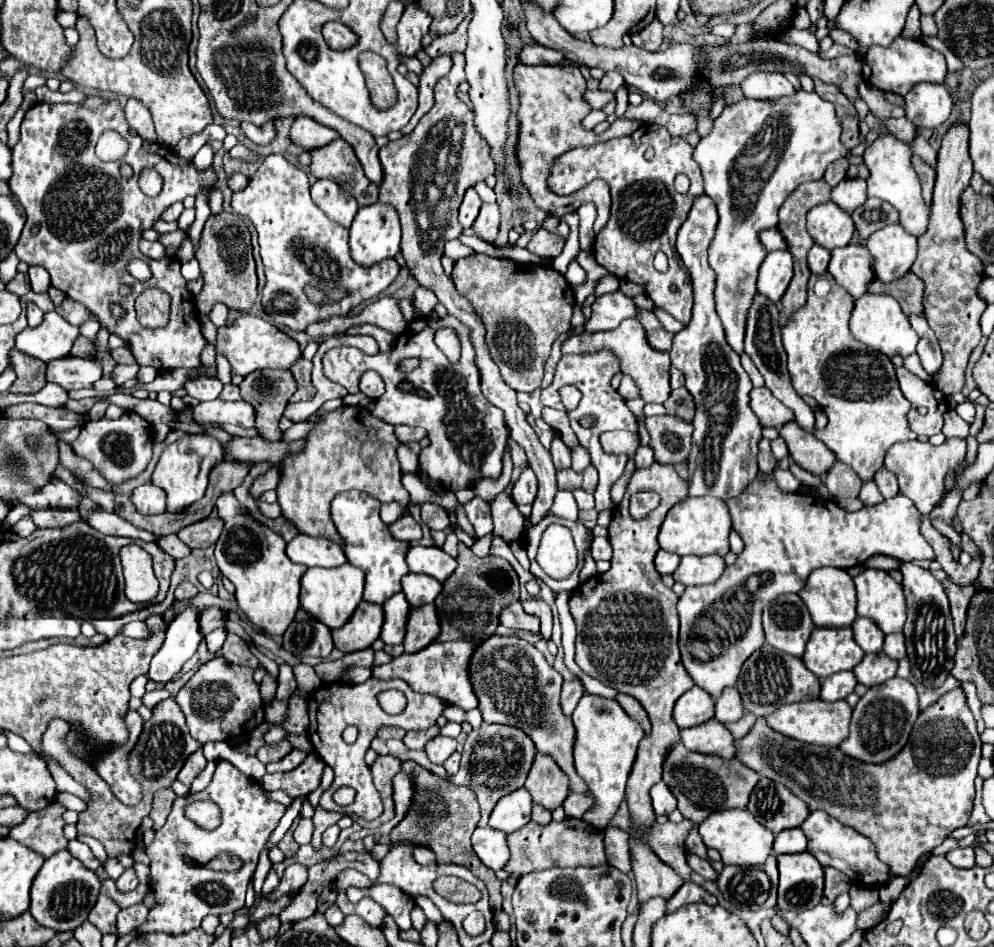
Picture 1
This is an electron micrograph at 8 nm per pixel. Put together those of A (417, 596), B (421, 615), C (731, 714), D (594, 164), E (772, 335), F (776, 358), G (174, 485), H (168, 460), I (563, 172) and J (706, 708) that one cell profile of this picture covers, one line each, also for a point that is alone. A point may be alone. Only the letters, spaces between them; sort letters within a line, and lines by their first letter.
A
B
C
D I
E F
G H
J

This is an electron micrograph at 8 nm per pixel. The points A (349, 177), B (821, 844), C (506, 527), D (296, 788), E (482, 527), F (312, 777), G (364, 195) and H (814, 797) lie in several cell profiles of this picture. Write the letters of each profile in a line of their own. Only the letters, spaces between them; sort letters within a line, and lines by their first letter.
A G
B
C
D F
E
H

